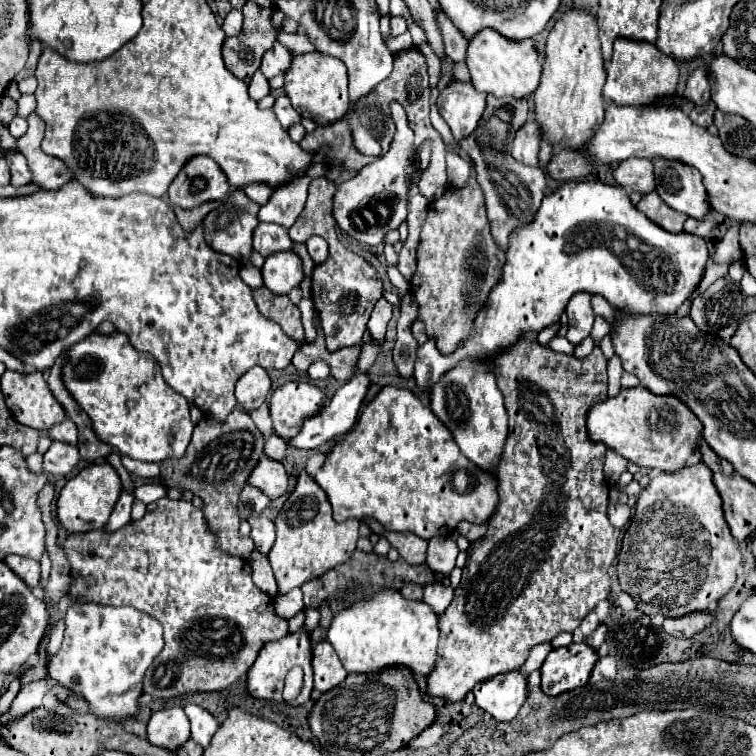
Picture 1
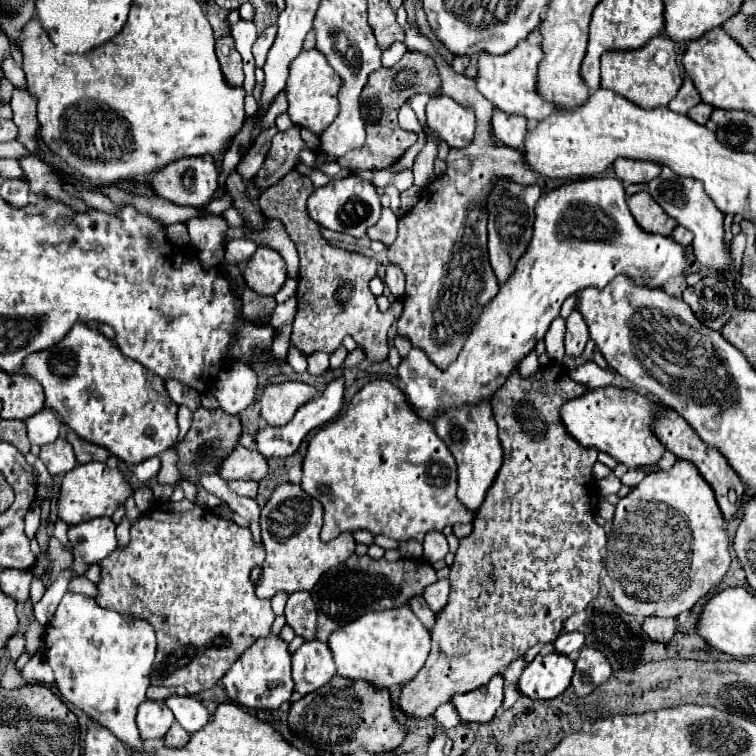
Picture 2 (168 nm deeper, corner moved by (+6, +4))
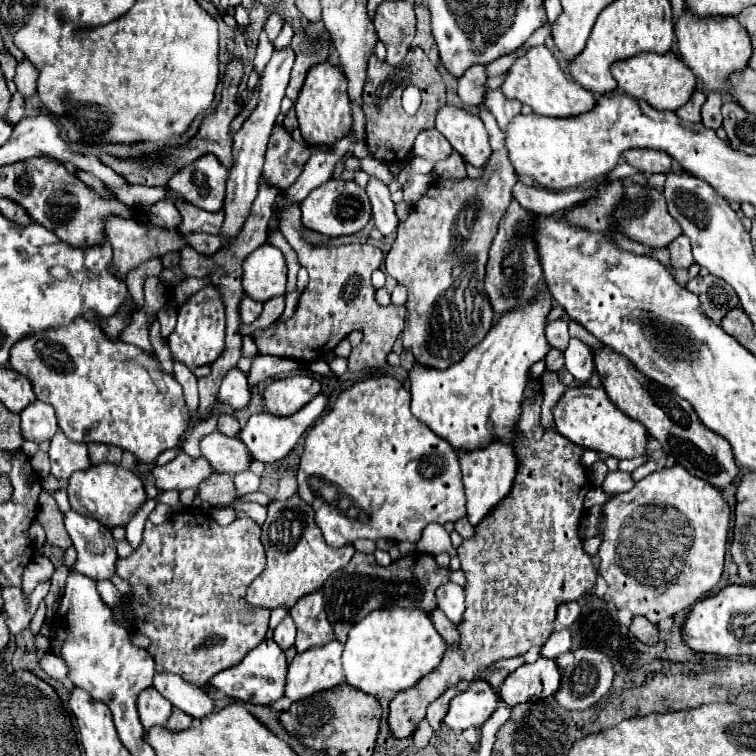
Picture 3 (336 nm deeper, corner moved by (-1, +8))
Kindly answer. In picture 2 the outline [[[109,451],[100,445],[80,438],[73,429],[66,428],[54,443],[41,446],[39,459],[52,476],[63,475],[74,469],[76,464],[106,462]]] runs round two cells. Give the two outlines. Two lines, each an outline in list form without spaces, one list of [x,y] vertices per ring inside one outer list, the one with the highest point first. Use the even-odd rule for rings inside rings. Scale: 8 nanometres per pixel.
[[[66,428],[63,431],[66,441],[72,445],[77,459],[77,464],[90,462],[106,462],[109,457],[109,451],[100,445],[89,443],[80,438],[73,429]]]
[[[64,434],[58,437],[54,443],[41,446],[39,459],[42,460],[52,476],[64,476],[77,464],[72,445],[66,441]]]

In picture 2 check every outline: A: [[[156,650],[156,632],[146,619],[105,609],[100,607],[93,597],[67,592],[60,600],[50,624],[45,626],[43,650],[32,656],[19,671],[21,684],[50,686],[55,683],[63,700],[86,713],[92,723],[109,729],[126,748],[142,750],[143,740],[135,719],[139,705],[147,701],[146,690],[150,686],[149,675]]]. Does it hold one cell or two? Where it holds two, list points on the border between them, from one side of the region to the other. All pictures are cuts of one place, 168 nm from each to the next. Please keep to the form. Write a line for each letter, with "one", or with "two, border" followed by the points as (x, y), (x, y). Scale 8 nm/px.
A: two, border (43, 650), (47, 664), (53, 673), (54, 682)

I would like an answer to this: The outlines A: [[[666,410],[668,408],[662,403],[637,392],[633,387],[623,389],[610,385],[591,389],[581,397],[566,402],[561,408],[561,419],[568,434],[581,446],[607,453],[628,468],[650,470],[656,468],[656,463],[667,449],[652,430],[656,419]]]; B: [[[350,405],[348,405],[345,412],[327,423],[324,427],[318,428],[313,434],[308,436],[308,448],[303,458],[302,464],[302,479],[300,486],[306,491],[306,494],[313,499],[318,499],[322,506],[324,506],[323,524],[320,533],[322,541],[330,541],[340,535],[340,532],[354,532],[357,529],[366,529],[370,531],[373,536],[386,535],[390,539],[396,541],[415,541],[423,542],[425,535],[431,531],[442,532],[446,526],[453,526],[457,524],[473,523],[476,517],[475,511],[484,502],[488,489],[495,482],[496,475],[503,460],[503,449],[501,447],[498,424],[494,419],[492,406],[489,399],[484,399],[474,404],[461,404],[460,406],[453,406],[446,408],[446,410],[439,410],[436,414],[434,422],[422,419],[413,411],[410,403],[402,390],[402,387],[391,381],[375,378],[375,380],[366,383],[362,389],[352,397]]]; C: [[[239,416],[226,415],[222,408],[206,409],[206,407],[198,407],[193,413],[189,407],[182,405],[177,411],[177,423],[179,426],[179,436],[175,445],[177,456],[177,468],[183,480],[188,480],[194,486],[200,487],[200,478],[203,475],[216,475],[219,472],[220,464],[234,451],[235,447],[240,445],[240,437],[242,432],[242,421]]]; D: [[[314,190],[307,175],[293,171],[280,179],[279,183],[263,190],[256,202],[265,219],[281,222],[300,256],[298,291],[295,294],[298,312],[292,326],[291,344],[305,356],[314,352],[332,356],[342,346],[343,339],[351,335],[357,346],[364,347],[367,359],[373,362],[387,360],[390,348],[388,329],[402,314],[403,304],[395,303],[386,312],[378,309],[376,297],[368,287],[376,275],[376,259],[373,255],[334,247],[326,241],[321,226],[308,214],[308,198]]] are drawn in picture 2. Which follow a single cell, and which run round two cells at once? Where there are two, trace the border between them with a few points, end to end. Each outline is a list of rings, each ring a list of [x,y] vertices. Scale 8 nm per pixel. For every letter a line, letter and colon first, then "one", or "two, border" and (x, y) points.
A: one
B: two, border (433, 422), (437, 436), (455, 460), (456, 497), (474, 512)
C: two, border (193, 413), (188, 430), (179, 440)
D: one

